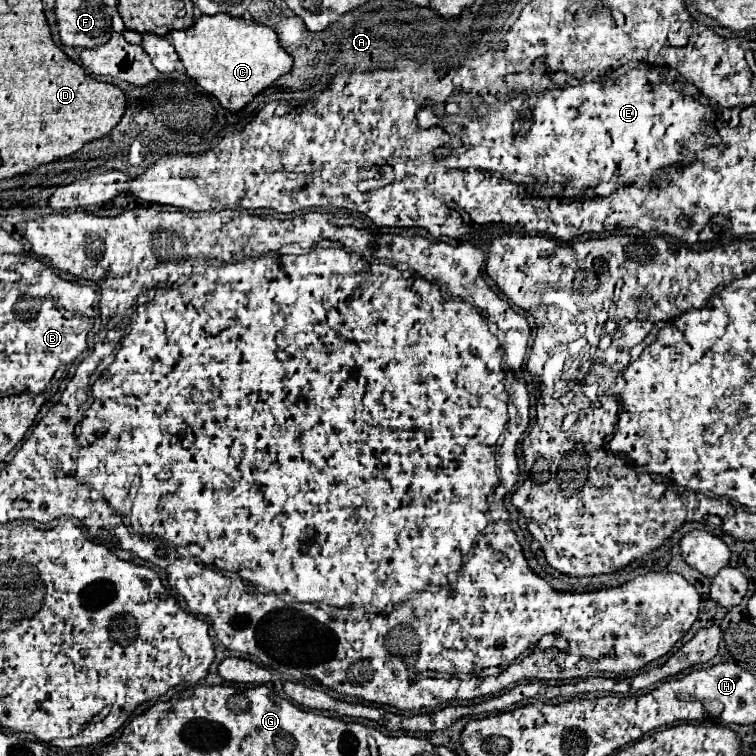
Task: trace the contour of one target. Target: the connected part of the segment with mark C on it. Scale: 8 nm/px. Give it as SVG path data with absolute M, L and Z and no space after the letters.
M202 14L190 28L172 30L168 38L176 48L186 74L232 112L244 108L246 102L292 68L292 56L282 50L276 32L256 20L248 22L242 16Z

